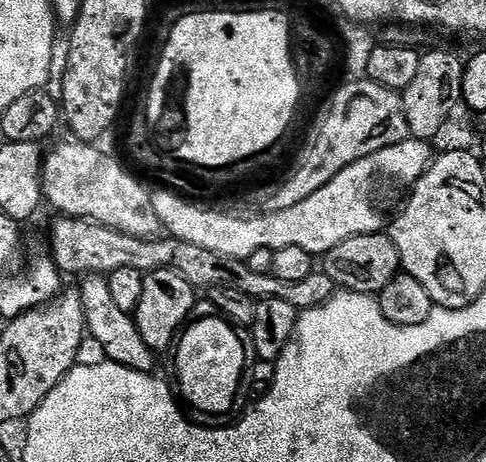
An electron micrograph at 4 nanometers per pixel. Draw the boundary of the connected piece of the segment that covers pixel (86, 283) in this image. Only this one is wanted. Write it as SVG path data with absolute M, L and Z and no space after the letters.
M89 274L80 281L80 284L85 331L88 339L94 340L101 347L101 352L105 355L102 357L108 363L127 366L127 370L152 373L156 369L153 367L156 366L158 357L153 348L147 346L147 342L143 342L143 334L139 334L136 319L130 313L119 310L119 306L113 301L108 279L101 274Z

